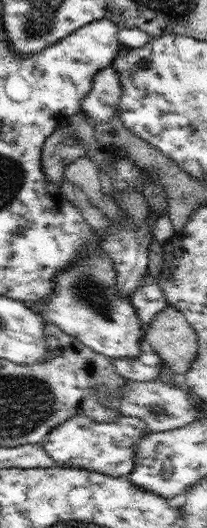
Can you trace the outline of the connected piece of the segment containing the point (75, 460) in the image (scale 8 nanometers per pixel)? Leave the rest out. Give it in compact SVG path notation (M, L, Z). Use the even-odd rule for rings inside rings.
M77 413L52 429L41 444L57 465L80 467L104 475L128 478L134 469L137 443L150 433L145 429L145 421L139 417L121 415L110 423L96 423L86 414Z

